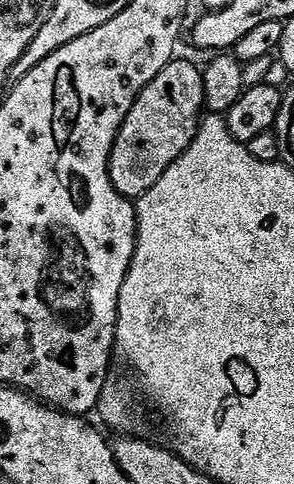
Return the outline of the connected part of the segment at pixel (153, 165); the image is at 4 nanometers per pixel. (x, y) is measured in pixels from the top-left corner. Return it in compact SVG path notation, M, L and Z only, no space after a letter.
M171 61L155 80L151 80L151 84L147 84L147 88L143 88L131 112L127 112L127 120L123 120L109 157L111 184L115 184L125 198L143 198L155 184L159 184L159 176L163 176L163 172L167 172L167 168L171 168L171 164L175 164L195 140L205 110L204 79L198 63Z

